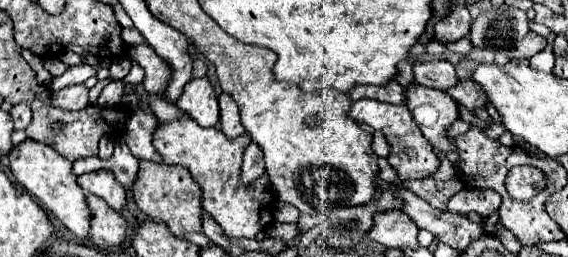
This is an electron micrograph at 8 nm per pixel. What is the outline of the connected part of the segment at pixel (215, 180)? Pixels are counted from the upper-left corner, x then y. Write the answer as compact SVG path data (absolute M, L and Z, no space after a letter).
M186 116L174 122L162 122L154 134L154 146L166 164L180 164L190 170L192 178L202 188L204 210L220 224L226 238L256 238L258 232L272 224L276 196L270 188L268 174L264 172L250 186L244 186L240 180L242 154L248 146L246 134L226 138L222 130L204 128Z

